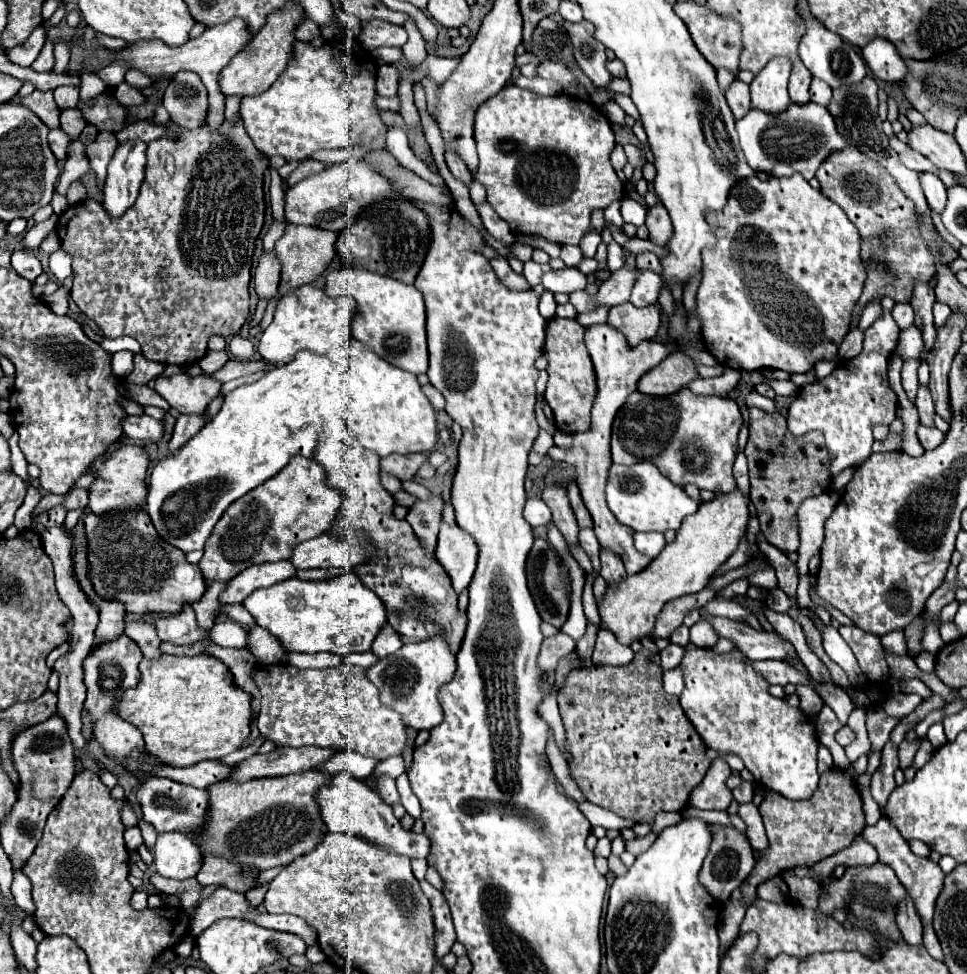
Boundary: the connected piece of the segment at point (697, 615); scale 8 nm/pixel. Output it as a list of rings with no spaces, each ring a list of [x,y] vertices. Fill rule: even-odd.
[[[692,610],[684,618],[684,626],[694,626],[698,620],[710,620],[710,624],[716,628],[720,636],[732,638],[738,650],[744,650],[744,654],[750,660],[796,660],[798,652],[792,646],[790,640],[782,638],[776,632],[764,632],[754,630],[752,626],[738,624],[728,618],[710,618],[704,614],[704,610]]]

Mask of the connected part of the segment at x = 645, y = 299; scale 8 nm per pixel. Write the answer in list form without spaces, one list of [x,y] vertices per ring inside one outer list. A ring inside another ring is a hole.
[[[644,270],[644,272],[638,276],[638,282],[634,284],[630,302],[632,302],[634,306],[650,306],[650,304],[656,304],[660,288],[662,288],[662,276]]]

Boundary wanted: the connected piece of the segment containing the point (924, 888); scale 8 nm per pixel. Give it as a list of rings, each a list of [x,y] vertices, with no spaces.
[[[888,816],[880,818],[874,826],[866,826],[862,830],[862,836],[866,842],[870,842],[876,850],[878,850],[878,856],[880,856],[880,862],[882,864],[888,864],[898,880],[910,890],[910,894],[914,894],[914,902],[918,906],[918,914],[922,918],[922,922],[932,922],[932,912],[934,912],[934,902],[942,890],[942,884],[944,884],[944,872],[938,864],[934,864],[930,858],[920,858],[916,854],[912,854],[908,842],[902,838],[902,834],[898,832],[898,828],[892,826],[892,822],[888,820]]]

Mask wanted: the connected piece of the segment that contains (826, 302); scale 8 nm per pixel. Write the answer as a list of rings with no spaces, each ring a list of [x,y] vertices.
[[[792,174],[792,176],[784,176],[784,178],[772,176],[768,180],[760,180],[756,176],[750,176],[744,180],[738,180],[730,188],[728,202],[724,204],[724,208],[722,210],[708,210],[706,220],[708,220],[710,228],[714,230],[716,244],[708,250],[702,250],[704,276],[702,276],[702,284],[698,288],[694,316],[702,324],[700,334],[702,334],[704,348],[716,358],[716,362],[724,368],[734,368],[740,372],[754,372],[754,370],[772,368],[772,370],[784,370],[788,374],[800,374],[800,372],[810,372],[814,368],[814,364],[820,360],[836,360],[838,346],[844,340],[844,336],[850,332],[852,308],[858,302],[864,282],[866,282],[866,272],[862,270],[862,258],[858,258],[858,242],[860,242],[858,228],[846,218],[846,214],[840,210],[840,206],[830,202],[826,196],[822,196],[822,192],[814,190],[802,178],[802,174]]]

